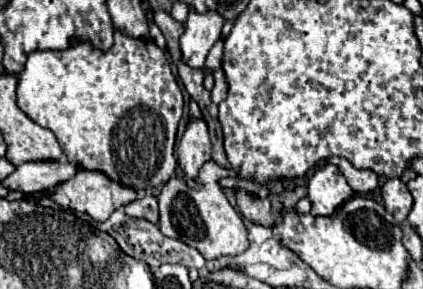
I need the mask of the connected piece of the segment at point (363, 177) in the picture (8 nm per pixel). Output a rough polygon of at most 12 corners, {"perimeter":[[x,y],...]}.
{"perimeter":[[342,157],[327,162],[342,171],[356,193],[370,193],[378,187],[374,171],[360,171]]}

